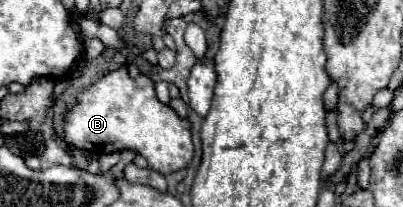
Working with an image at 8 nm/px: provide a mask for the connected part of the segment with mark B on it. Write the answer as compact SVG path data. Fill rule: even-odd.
M126 65L104 75L78 95L78 105L66 115L64 139L96 155L132 149L146 157L150 167L162 175L184 169L194 155L188 119L180 119L170 107L158 101L150 77L138 75L138 79L132 79Z

